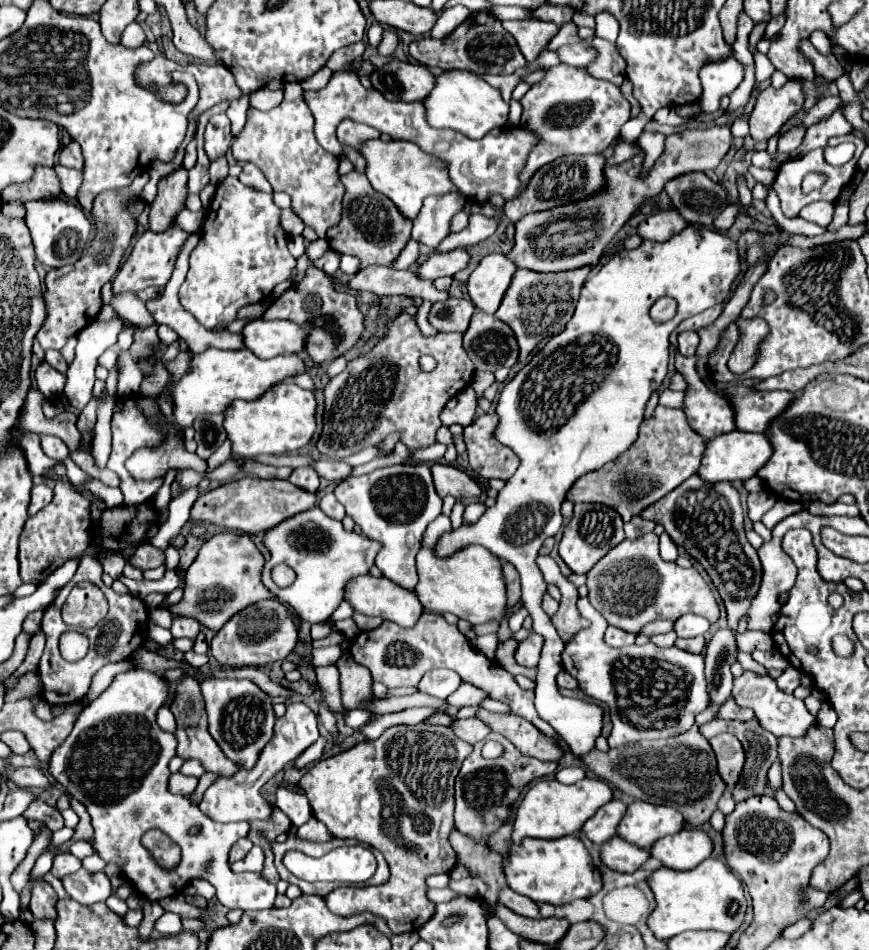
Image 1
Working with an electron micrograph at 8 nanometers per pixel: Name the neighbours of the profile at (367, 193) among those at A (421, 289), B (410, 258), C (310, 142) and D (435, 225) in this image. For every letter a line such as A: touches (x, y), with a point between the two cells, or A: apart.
A: touches (376, 264)
B: touches (400, 253)
C: touches (342, 206)
D: touches (411, 229)

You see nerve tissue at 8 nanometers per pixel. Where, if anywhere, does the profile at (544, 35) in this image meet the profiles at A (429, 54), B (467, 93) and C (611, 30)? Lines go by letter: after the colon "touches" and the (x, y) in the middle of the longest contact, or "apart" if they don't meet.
A: touches (515, 40)
B: apart
C: apart

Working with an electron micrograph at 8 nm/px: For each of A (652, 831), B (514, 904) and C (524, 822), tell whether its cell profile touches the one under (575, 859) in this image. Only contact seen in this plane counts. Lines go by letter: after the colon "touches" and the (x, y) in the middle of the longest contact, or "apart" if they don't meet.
A: apart
B: touches (521, 894)
C: touches (543, 839)

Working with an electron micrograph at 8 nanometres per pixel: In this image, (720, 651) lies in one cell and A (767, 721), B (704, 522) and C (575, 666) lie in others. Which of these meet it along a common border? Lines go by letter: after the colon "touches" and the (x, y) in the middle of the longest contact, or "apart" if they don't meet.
A: touches (732, 687)
B: touches (734, 637)
C: touches (705, 678)

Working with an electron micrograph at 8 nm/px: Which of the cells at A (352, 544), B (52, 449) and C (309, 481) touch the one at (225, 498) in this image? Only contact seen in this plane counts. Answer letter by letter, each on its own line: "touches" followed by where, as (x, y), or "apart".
A: touches (290, 518)
B: apart
C: touches (300, 487)

